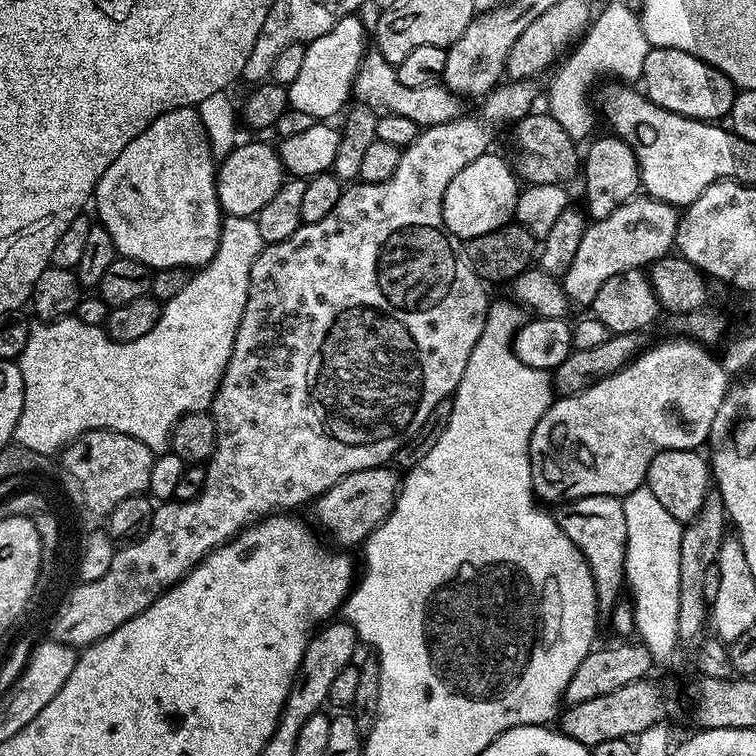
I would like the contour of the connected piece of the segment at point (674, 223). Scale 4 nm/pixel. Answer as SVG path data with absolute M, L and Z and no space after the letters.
M636 196L606 218L589 223L574 262L562 277L564 293L569 301L589 307L602 284L614 274L649 267L654 261L669 255L675 245L679 217L680 212L675 205L649 196Z

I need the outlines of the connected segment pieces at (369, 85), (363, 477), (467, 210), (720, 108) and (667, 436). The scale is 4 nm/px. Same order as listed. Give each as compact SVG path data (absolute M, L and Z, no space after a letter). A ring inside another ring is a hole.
M372 50L365 55L357 70L352 96L355 103L365 104L384 114L402 114L402 118L410 118L410 122L425 129L454 120L454 98L457 95L444 87L443 83L434 86L405 86L398 79L396 65L391 64L381 52Z
M381 466L346 474L311 505L316 520L328 531L327 539L344 550L363 545L368 535L387 518L400 494L402 476L395 467Z
M492 155L479 156L477 160L470 162L470 166L458 170L458 174L454 174L454 178L450 178L450 186L446 186L446 194L442 202L442 214L446 226L462 242L503 228L516 215L516 203L522 191L521 185L518 183L517 173L510 167L509 161L507 164L502 157Z
M651 47L642 72L642 88L648 99L672 113L682 113L693 120L718 122L725 119L738 91L733 81L716 67L702 62L688 51L674 50L673 47Z
M681 338L682 340L668 340L665 344L656 344L653 348L645 347L643 351L629 360L623 368L608 377L602 377L595 381L581 392L576 392L572 396L560 396L553 399L552 405L542 414L538 426L534 426L530 446L528 447L528 457L530 458L530 470L532 471L532 491L545 505L559 506L565 500L577 500L587 496L615 496L623 498L629 496L634 490L638 490L648 478L650 462L659 452L690 452L700 450L708 444L708 435L714 426L714 414L718 414L718 406L722 406L722 398L726 398L730 387L730 373L724 369L723 363L711 356L709 349L701 343L691 338Z

